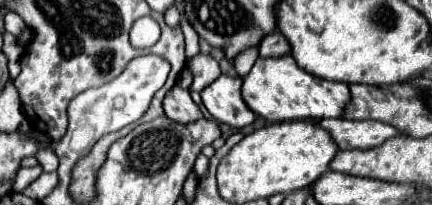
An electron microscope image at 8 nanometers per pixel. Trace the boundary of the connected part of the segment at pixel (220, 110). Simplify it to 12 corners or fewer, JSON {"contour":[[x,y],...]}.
{"contour":[[219,76],[201,92],[209,114],[245,128],[255,114],[241,98],[241,78]]}

